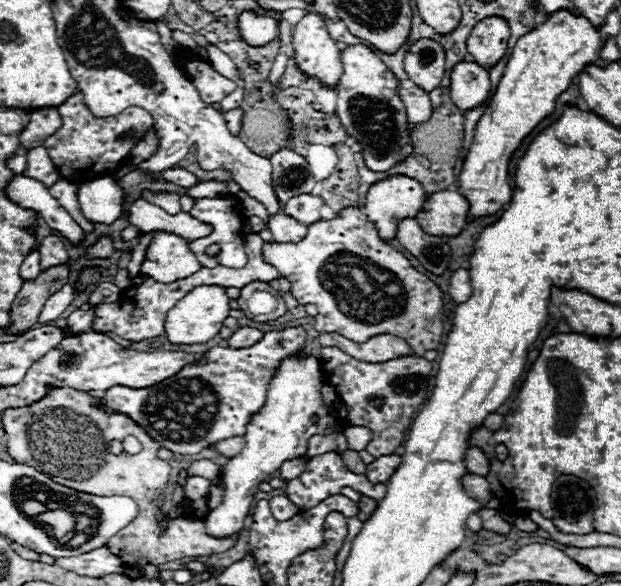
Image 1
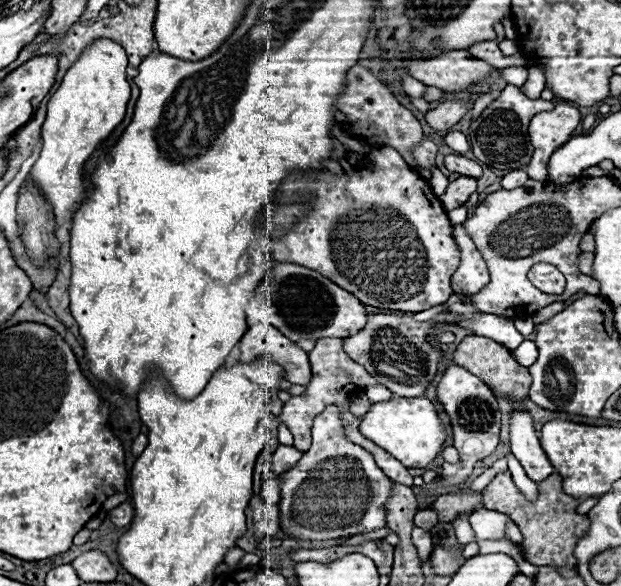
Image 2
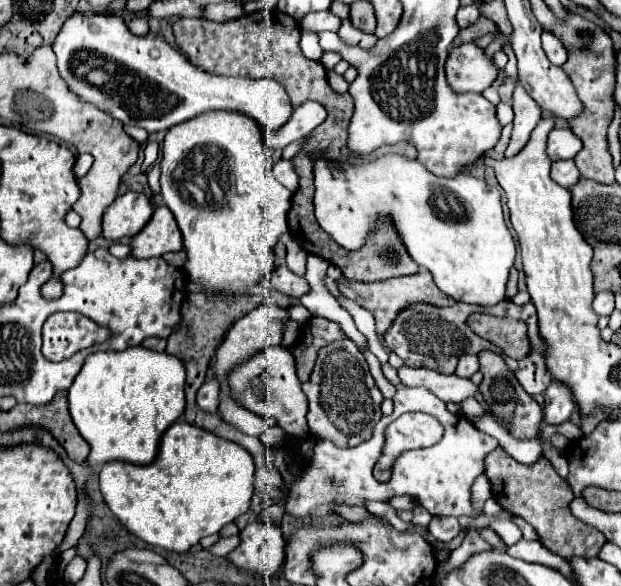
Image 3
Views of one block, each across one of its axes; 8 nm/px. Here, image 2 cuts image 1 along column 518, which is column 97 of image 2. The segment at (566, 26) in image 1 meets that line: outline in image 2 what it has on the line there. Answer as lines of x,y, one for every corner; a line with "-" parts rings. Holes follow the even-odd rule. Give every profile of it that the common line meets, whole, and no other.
98,38
94,40
80,58
68,68
68,72
62,78
60,88
50,98
48,104
48,116
42,126
42,152
36,164
30,170
30,180
42,188
42,194
52,204
52,210
56,214
56,228
68,222
76,210
76,204
80,204
86,196
86,184
82,174
82,164
88,160
88,156
96,150
96,146
122,122
126,114
126,104
130,100
130,84
126,80
126,54
124,48
110,40
110,38

